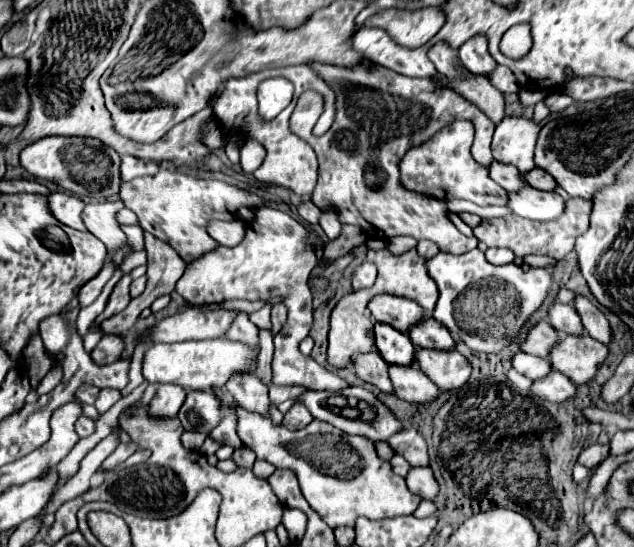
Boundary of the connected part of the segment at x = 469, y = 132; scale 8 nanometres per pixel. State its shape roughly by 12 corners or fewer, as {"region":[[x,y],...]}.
{"region":[[452,122],[400,160],[400,184],[438,200],[504,206],[472,154],[474,126]]}

